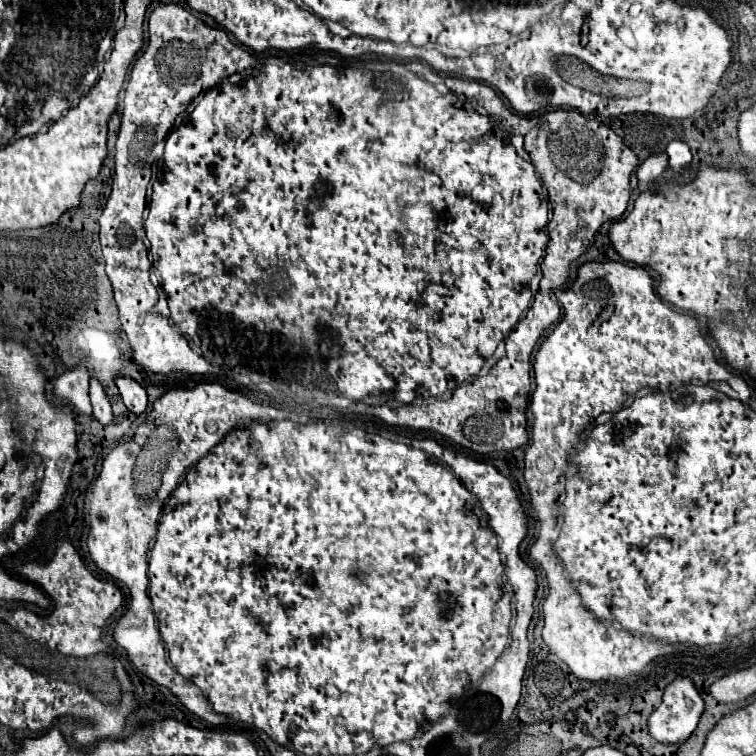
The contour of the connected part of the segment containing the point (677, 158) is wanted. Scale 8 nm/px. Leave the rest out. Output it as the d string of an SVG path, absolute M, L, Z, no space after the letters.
M673 140L667 144L667 156L669 156L669 166L679 172L679 174L685 174L687 168L689 168L689 162L691 162L691 152L689 152L689 146L681 140Z

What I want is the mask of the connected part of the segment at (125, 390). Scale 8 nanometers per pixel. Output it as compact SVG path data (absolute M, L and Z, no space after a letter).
M117 376L115 384L117 384L117 388L121 392L121 398L123 398L129 412L133 412L133 414L145 412L147 392L145 392L143 386L139 386L133 378L127 378L127 376Z

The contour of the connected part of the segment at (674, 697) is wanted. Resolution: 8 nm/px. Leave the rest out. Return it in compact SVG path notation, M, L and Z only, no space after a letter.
M675 678L663 690L661 706L649 716L649 732L657 742L681 742L691 736L703 714L703 700L693 680Z

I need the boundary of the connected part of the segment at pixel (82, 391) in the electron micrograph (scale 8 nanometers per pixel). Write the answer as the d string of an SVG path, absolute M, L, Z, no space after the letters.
M77 364L55 378L55 394L65 400L75 412L91 414L89 402L89 372L83 364Z

